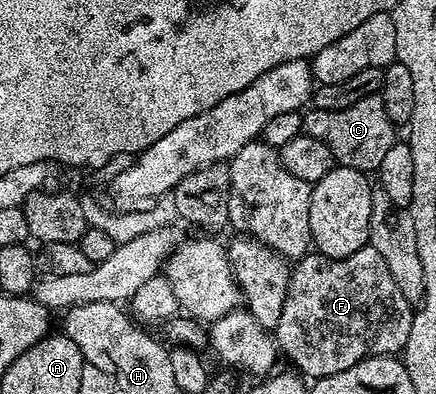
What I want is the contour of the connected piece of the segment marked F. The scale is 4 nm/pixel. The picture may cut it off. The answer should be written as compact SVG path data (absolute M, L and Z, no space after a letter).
M370 244L347 257L323 257L311 251L293 262L276 340L285 360L303 378L327 377L356 367L365 357L401 354L415 312L392 280L388 263Z

